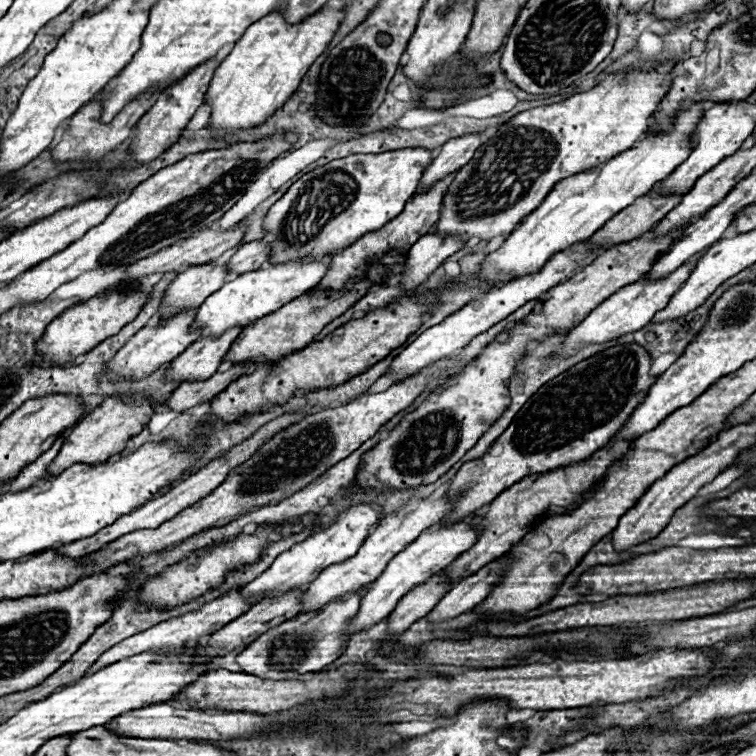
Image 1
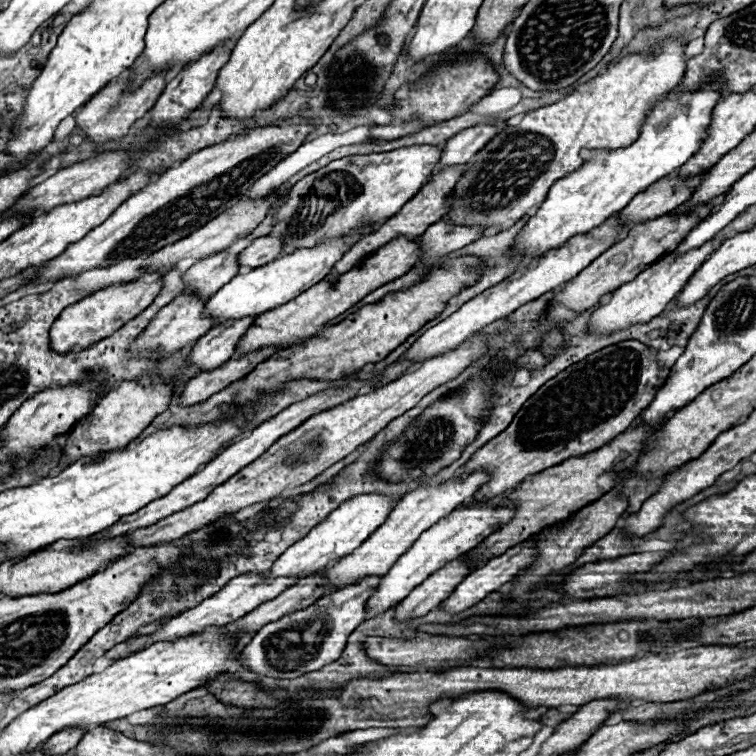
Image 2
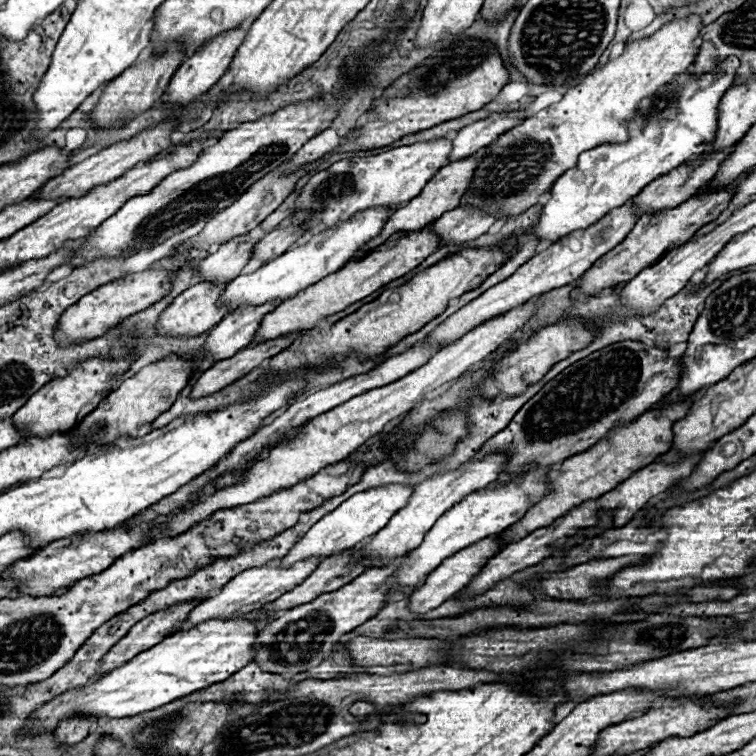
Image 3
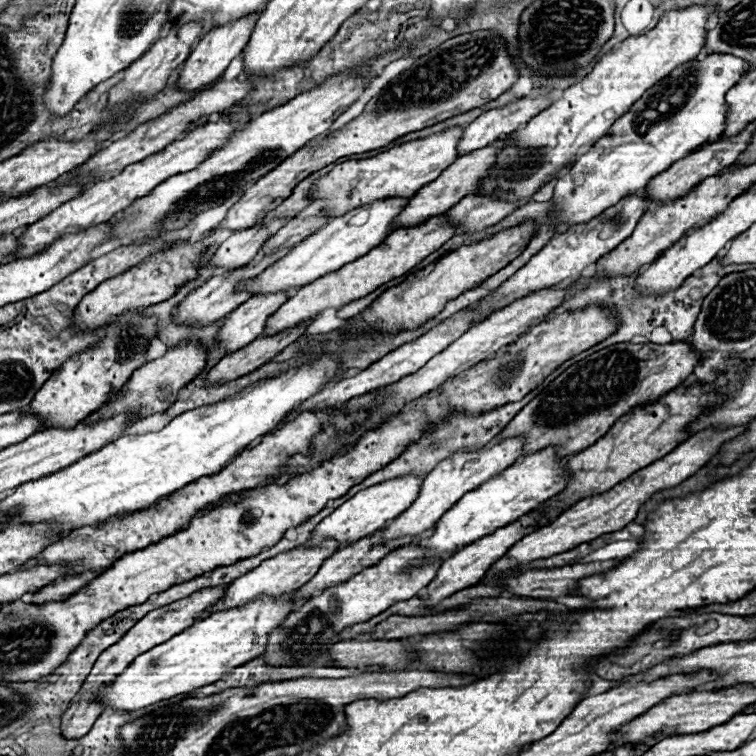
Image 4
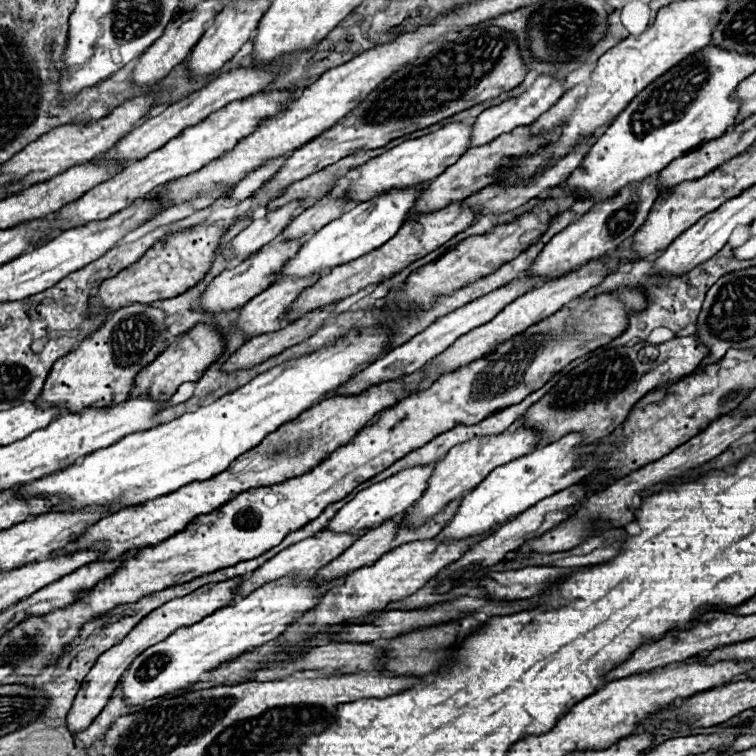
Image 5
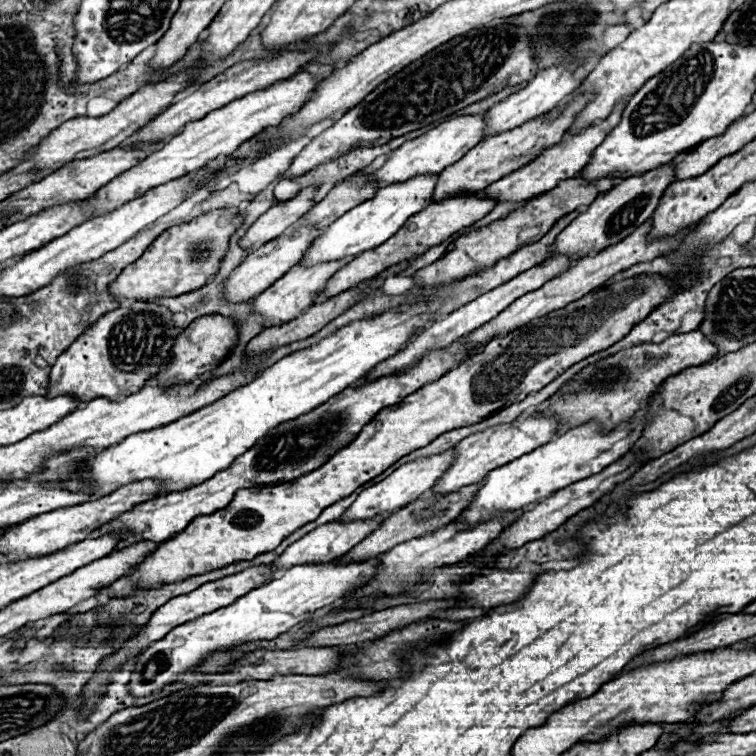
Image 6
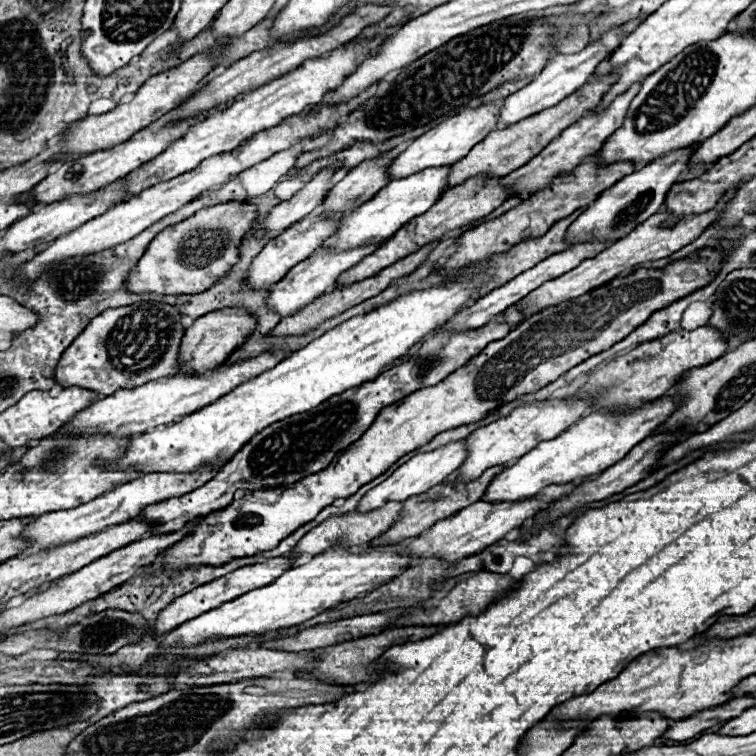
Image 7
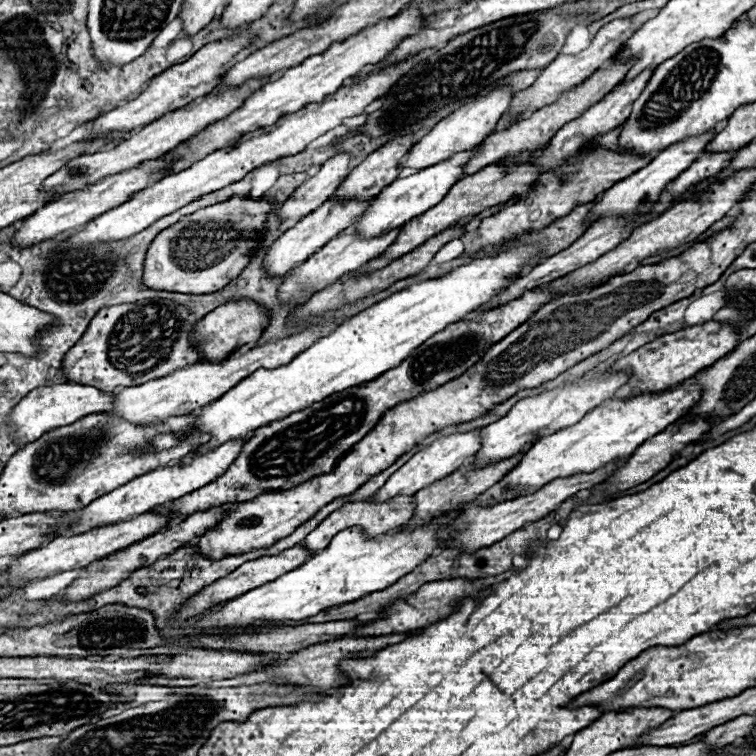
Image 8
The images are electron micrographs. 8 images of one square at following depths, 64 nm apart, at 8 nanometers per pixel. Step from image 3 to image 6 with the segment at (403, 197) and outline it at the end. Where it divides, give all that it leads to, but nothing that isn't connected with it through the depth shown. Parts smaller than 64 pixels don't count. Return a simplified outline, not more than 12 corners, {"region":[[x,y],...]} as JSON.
{"region":[[484,114],[452,118],[370,176],[378,184],[442,172],[484,138]]}

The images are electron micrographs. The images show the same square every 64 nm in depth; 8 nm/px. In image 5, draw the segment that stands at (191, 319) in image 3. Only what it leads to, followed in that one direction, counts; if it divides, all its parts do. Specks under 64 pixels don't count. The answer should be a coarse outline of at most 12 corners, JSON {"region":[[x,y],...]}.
{"region":[[302,240],[266,244],[224,270],[200,304],[240,308],[272,284]]}

